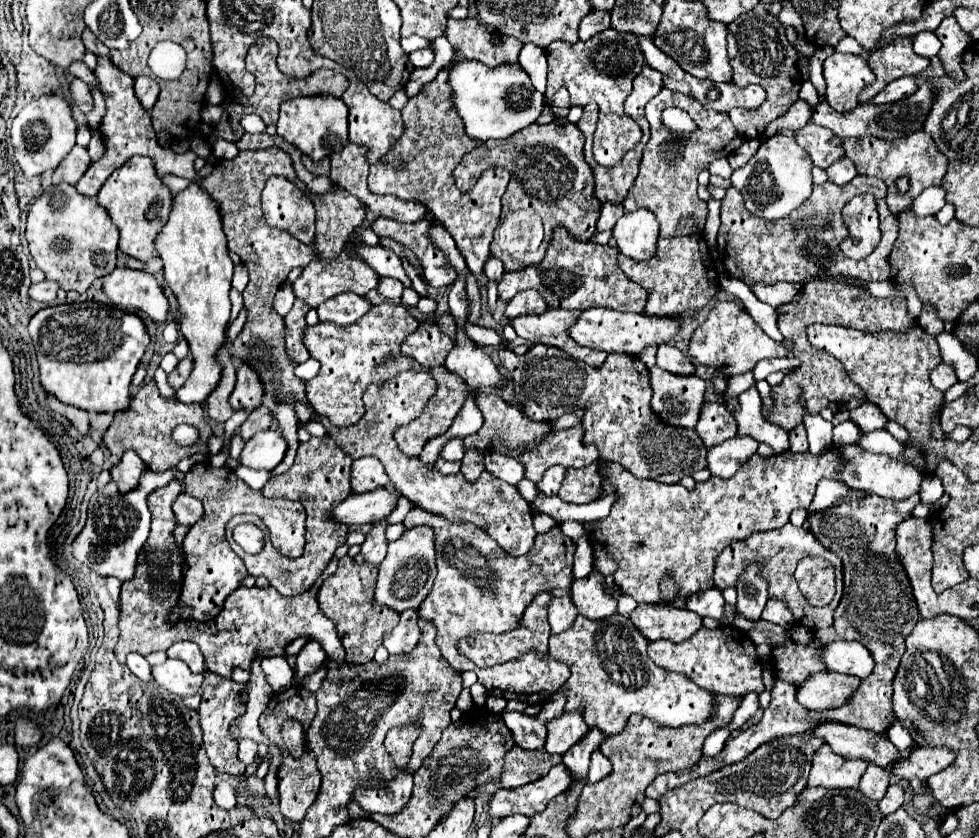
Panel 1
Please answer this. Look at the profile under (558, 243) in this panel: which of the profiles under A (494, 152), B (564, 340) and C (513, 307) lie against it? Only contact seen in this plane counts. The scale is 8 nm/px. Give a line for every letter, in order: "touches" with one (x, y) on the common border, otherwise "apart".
A: touches (548, 245)
B: touches (564, 309)
C: touches (530, 289)

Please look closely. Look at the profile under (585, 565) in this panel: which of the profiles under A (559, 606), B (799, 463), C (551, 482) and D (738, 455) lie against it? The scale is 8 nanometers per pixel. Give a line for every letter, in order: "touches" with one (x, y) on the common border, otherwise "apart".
A: apart
B: touches (591, 552)
C: apart
D: apart

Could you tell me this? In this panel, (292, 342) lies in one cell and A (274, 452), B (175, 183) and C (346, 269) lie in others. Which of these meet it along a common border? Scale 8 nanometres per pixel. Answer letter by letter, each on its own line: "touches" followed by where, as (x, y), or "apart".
A: apart
B: apart
C: touches (303, 301)

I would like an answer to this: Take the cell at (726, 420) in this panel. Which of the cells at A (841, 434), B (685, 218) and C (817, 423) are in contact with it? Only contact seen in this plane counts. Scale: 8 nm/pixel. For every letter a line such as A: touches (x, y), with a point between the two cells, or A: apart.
A: apart
B: apart
C: apart

